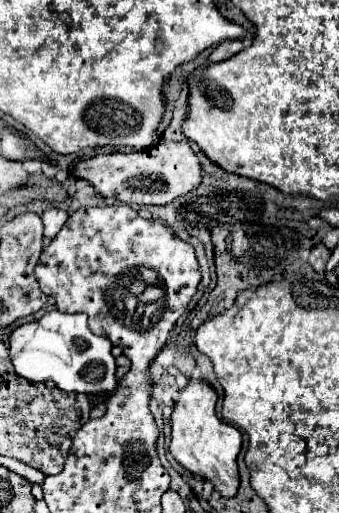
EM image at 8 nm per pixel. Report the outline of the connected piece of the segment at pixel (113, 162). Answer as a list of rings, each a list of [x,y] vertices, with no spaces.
[[[187,104],[173,110],[173,120],[161,136],[161,142],[141,152],[107,152],[87,158],[77,164],[75,176],[91,182],[103,198],[113,198],[127,206],[165,206],[177,198],[187,196],[201,186],[203,166],[191,150],[187,136],[183,134],[183,118],[187,116]]]

